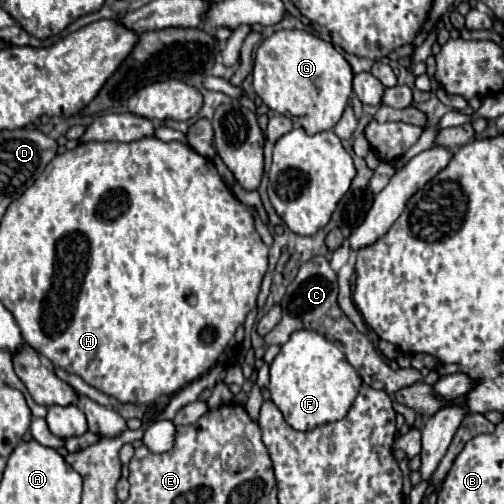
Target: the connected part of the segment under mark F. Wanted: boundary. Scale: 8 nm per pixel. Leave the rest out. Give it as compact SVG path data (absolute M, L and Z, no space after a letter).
M315 330L293 332L271 362L271 400L283 412L285 422L301 432L341 420L349 412L359 386L361 380L345 354Z

